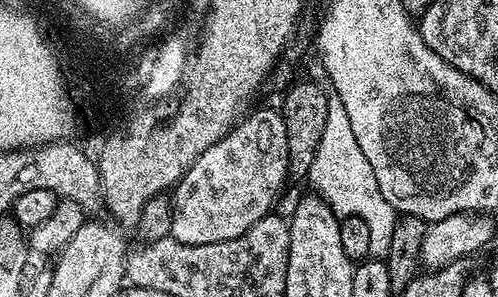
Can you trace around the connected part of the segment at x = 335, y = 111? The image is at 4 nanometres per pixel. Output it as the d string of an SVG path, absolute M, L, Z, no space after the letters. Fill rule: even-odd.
M328 95L329 115L325 118L325 134L321 134L321 142L317 146L317 154L313 158L313 166L309 173L309 181L318 197L340 218L356 216L365 218L365 226L374 229L382 220L391 222L397 213L389 202L385 202L385 194L381 194L381 186L377 186L377 174L373 174L373 166L369 166L369 158L361 154L361 146L357 146L357 138L353 135L353 125L349 122L349 114L345 114L345 105L337 95Z

